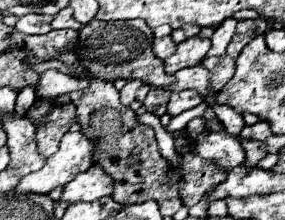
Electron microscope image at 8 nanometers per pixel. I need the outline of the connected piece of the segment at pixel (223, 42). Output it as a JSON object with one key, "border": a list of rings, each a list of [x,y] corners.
{"border":[[[229,18],[215,30],[215,34],[211,36],[211,48],[209,48],[207,56],[221,56],[221,54],[225,54],[225,48],[227,48],[227,44],[229,44],[233,32],[235,32],[235,26],[237,26],[237,20]]]}

